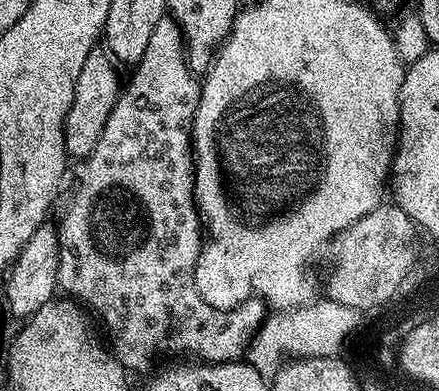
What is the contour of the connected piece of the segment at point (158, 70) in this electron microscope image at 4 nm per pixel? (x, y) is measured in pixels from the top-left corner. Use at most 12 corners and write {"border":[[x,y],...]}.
{"border":[[157,21],[82,160],[59,285],[129,373],[234,363],[201,297],[200,80]]}

